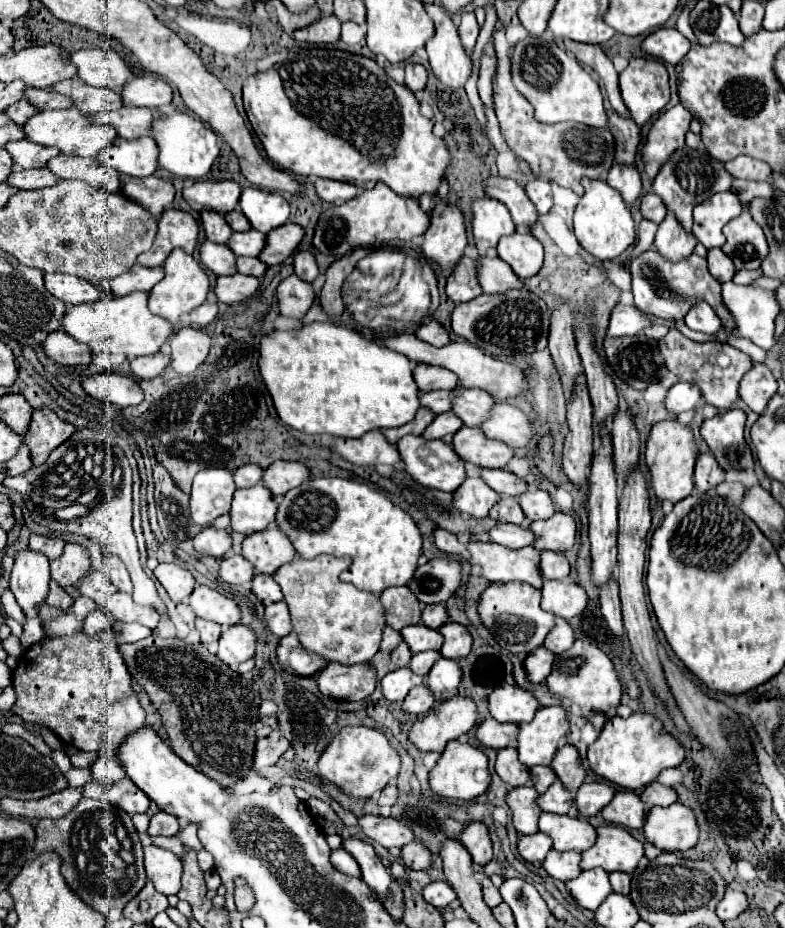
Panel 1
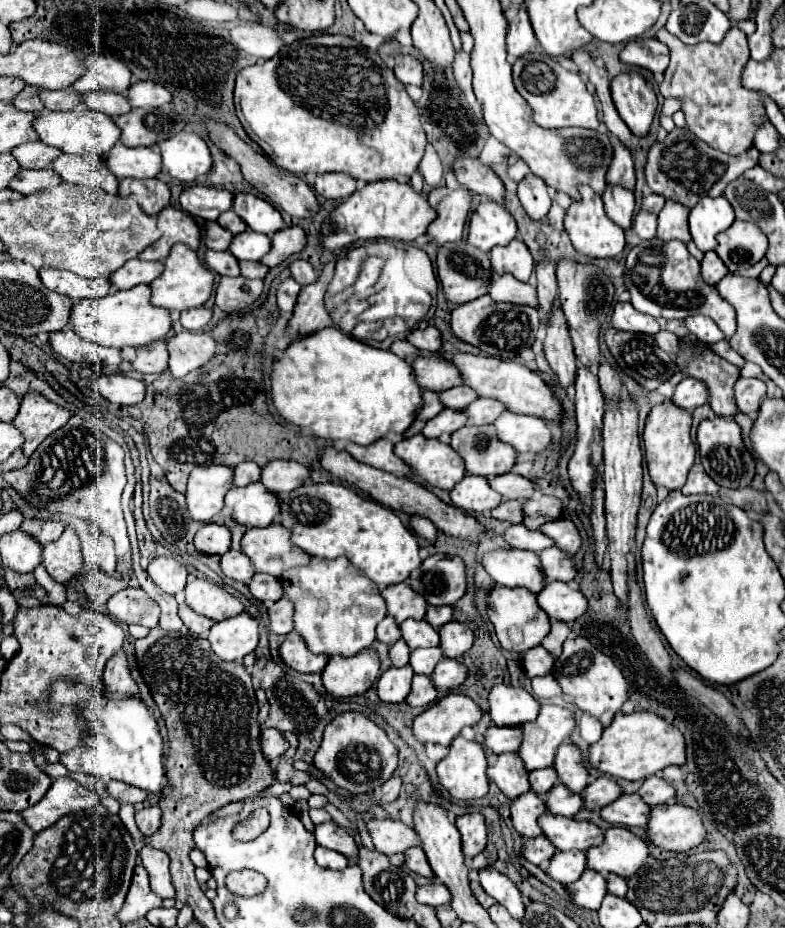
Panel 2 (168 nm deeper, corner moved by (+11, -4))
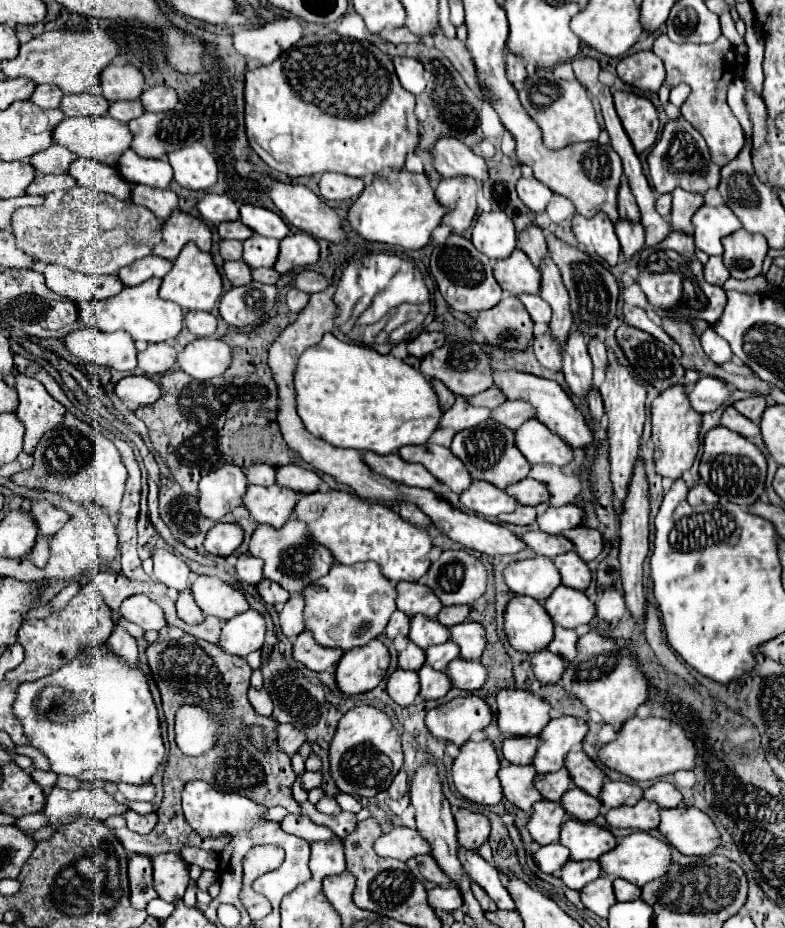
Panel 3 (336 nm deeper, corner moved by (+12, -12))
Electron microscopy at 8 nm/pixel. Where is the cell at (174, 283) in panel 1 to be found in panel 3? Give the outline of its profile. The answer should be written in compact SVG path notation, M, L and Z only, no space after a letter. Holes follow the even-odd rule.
M188 242L180 256L174 260L172 270L162 278L160 298L172 300L182 306L182 310L212 310L222 296L222 276L212 260L210 252L202 252L194 242Z

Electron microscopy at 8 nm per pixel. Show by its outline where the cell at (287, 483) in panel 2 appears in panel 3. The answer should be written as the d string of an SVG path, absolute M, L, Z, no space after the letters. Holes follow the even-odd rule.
M288 464L288 466L278 468L276 484L292 488L296 492L310 494L310 492L316 492L320 488L322 478L316 472L312 472L312 470L306 470L306 468L296 466L296 464Z

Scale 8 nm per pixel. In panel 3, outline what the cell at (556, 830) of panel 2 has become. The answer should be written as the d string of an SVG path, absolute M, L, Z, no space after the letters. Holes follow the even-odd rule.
M570 818L562 826L560 844L570 850L570 860L596 860L614 850L618 842L608 828Z

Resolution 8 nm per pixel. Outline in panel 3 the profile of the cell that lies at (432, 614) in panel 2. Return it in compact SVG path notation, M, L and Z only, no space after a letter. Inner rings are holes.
M466 604L446 606L438 614L438 622L450 628L450 626L456 626L456 624L462 624L464 620L468 620L468 614L470 614L470 606L466 606Z

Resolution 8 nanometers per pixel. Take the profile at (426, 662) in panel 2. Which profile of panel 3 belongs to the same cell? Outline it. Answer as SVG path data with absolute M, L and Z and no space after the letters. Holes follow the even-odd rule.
M448 640L444 644L436 644L436 646L430 646L426 650L426 662L436 668L436 670L444 670L456 656L460 654L460 648L456 646L456 642Z

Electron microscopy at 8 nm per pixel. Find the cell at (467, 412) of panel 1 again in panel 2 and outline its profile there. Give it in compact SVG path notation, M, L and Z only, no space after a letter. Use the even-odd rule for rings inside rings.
M477 398L477 402L471 402L463 412L467 414L469 426L485 426L485 424L495 422L497 414L505 412L505 406L501 406L501 402L497 400Z

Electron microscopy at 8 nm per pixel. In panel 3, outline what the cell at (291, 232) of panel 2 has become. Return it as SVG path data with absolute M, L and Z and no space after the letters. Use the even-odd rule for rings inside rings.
M296 232L286 236L280 242L280 258L276 262L276 272L286 274L294 268L308 268L316 264L320 258L320 246L318 240L308 236L306 232Z

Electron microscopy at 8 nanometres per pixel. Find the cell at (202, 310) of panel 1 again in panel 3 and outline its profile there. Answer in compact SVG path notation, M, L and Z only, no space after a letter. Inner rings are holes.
M200 310L186 312L184 324L196 336L212 336L216 332L216 316L210 312L200 312Z

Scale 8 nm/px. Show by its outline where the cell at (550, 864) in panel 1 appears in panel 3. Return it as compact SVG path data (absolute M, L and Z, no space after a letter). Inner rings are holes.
M598 860L592 862L566 862L562 868L562 882L572 890L582 890L586 884L602 876L602 868Z

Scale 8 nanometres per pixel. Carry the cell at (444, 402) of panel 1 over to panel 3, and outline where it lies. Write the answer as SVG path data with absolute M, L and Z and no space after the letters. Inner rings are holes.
M492 386L492 388L488 388L488 390L484 390L484 392L476 394L476 396L472 396L470 402L474 406L486 406L486 408L492 410L496 406L502 406L506 402L506 396L502 394L502 390L498 386Z

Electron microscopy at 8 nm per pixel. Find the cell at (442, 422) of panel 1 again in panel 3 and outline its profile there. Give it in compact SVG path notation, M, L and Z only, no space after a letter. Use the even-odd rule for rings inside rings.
M458 396L456 404L444 412L442 418L442 428L454 428L456 432L464 430L464 428L472 428L484 420L490 418L490 410L482 408L482 406L472 406L468 402L468 398Z

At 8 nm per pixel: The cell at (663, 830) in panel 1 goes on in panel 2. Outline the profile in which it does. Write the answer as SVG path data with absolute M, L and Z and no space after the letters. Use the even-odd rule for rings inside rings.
M681 804L653 806L647 822L647 840L667 852L687 852L701 844L705 828L693 808Z

